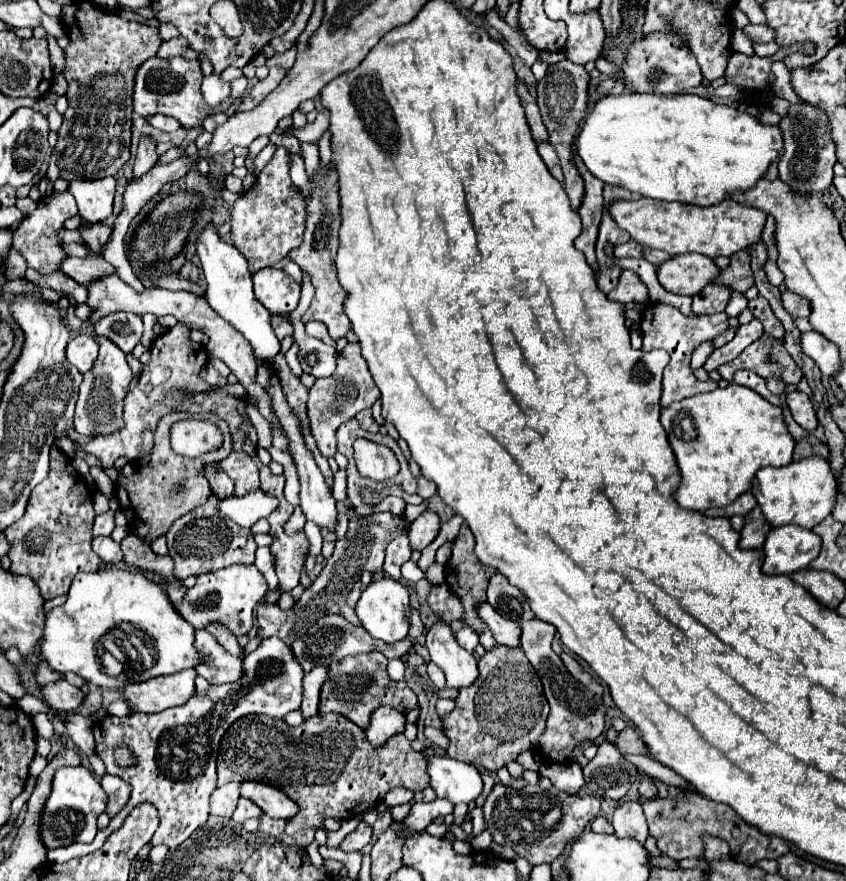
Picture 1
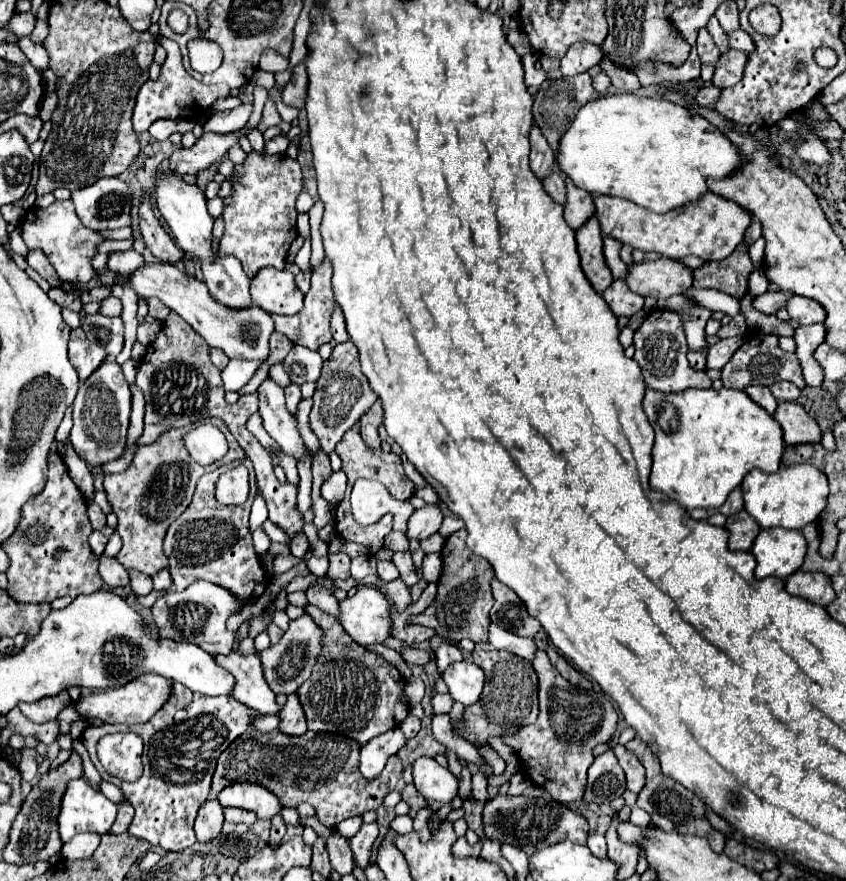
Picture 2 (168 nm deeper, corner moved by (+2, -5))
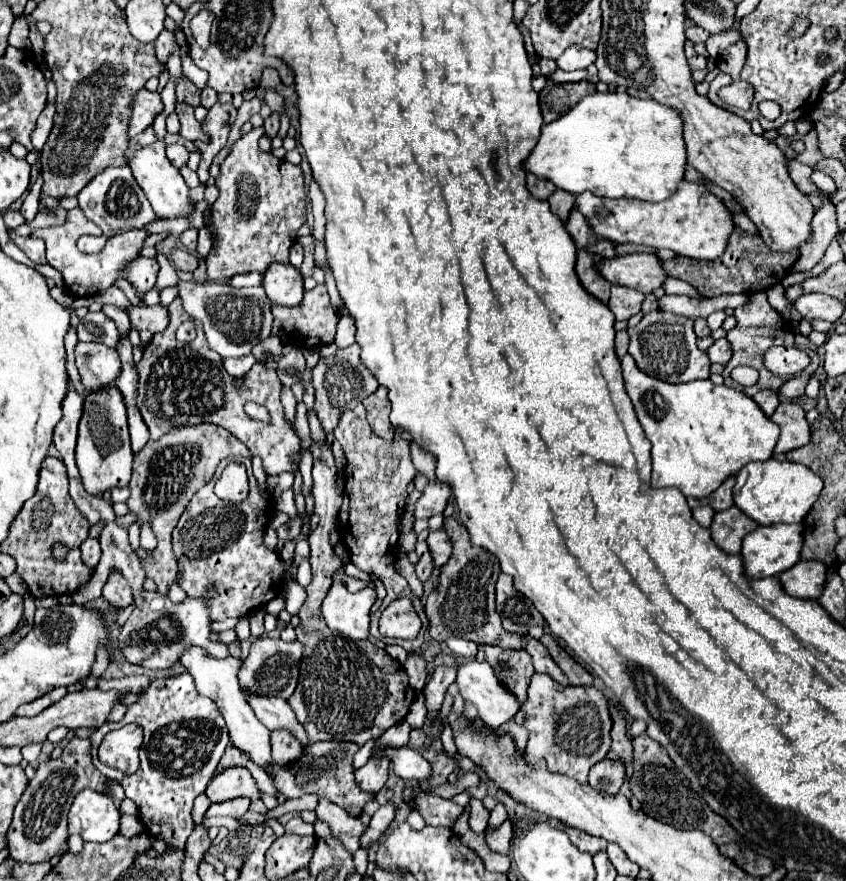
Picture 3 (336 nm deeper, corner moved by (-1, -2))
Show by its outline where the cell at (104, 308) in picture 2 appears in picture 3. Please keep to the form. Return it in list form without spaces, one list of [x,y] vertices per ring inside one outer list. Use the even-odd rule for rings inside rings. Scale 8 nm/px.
[[[156,304],[156,306],[130,306],[128,314],[130,314],[132,328],[150,330],[152,334],[166,330],[166,326],[170,322],[168,308],[162,306],[162,304]]]

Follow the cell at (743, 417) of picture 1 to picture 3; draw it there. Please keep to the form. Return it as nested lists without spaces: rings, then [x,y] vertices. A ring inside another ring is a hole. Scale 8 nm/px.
[[[626,354],[622,358],[622,372],[624,372],[624,384],[626,392],[634,404],[636,416],[644,428],[646,438],[652,442],[652,488],[664,488],[674,486],[684,496],[694,498],[706,498],[710,496],[728,476],[736,474],[744,464],[754,460],[768,460],[772,456],[772,450],[778,442],[778,426],[766,418],[766,414],[760,410],[760,406],[748,398],[746,394],[728,388],[728,386],[714,386],[710,380],[694,380],[686,384],[668,384],[656,378],[650,378],[642,374],[634,358]]]

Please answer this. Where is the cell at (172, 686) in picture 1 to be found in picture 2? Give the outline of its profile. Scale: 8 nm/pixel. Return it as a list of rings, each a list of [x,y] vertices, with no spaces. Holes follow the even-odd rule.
[[[143,675],[139,679],[129,681],[123,687],[117,689],[107,689],[101,693],[91,693],[91,695],[81,695],[77,701],[77,711],[85,719],[99,717],[105,723],[125,723],[125,725],[135,725],[135,723],[147,723],[161,707],[167,703],[167,697],[171,697],[171,681],[159,675]]]

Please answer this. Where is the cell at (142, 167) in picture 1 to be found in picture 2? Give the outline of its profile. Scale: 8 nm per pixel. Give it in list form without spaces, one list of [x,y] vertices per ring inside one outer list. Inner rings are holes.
[[[141,197],[139,203],[139,229],[145,245],[157,259],[165,263],[177,263],[179,259],[183,259],[183,253],[177,249],[175,241],[165,233],[159,219],[155,217],[153,203],[149,197]]]

